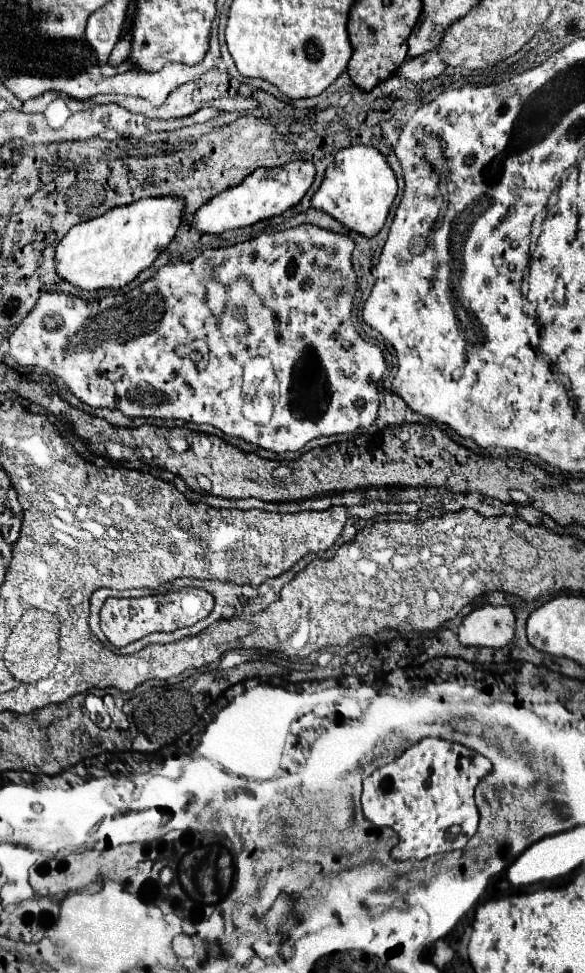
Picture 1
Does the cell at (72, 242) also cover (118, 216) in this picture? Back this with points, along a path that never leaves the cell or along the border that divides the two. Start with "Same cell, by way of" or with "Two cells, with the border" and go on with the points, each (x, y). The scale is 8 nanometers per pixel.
Same cell, by way of (87, 246)

